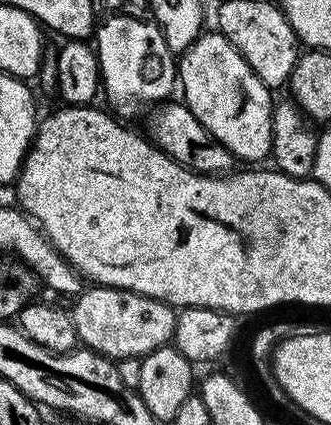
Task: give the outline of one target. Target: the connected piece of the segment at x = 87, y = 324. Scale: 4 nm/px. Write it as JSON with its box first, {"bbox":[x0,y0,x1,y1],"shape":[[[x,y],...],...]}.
{"bbox":[72,285,178,360],"shape":[[[90,285],[73,300],[72,314],[79,344],[85,350],[95,351],[105,359],[119,360],[128,357],[141,359],[173,340],[178,316],[170,304],[125,291],[119,287]]]}

